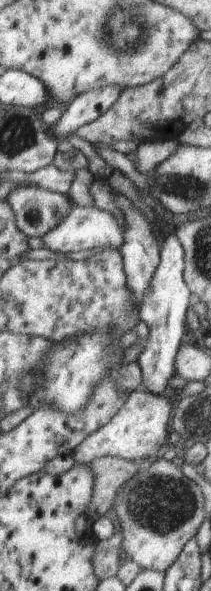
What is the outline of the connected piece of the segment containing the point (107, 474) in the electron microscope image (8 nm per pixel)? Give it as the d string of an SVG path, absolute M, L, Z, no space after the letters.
M112 456L93 459L88 465L94 478L91 500L85 511L90 526L109 512L116 492L123 483L139 472L143 465Z

